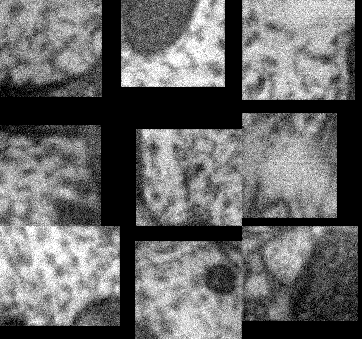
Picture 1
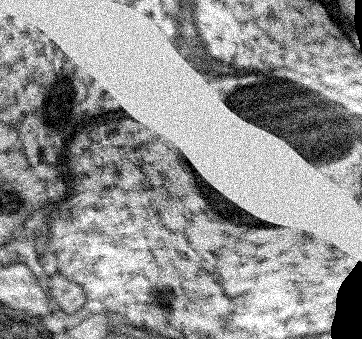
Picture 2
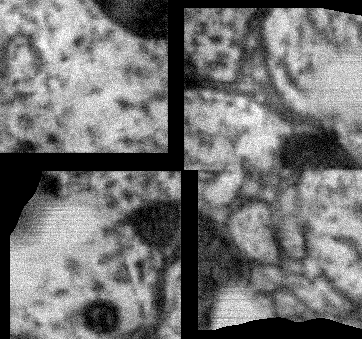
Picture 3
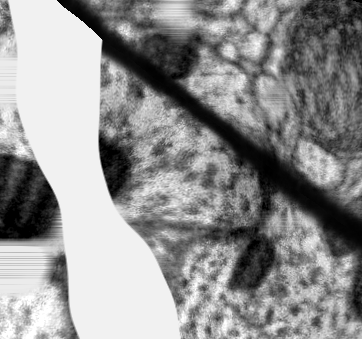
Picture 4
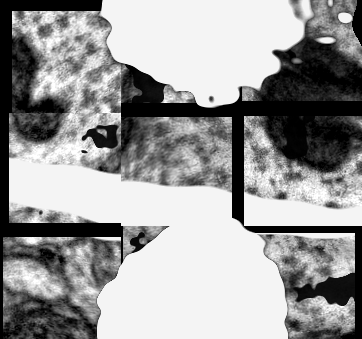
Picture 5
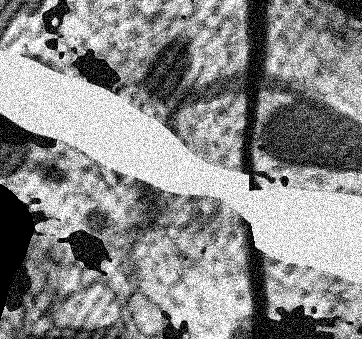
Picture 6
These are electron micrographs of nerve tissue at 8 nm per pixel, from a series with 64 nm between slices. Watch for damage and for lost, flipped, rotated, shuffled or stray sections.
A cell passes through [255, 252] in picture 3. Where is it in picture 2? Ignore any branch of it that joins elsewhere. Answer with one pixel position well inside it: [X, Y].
[16, 289]

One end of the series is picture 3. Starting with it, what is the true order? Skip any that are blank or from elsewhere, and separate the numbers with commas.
3, 1, 2, 6, 4, 5

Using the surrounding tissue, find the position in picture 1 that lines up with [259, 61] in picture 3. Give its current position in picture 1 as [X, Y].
[60, 89]

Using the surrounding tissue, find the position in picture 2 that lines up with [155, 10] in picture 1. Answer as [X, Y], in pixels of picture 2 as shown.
[279, 109]

